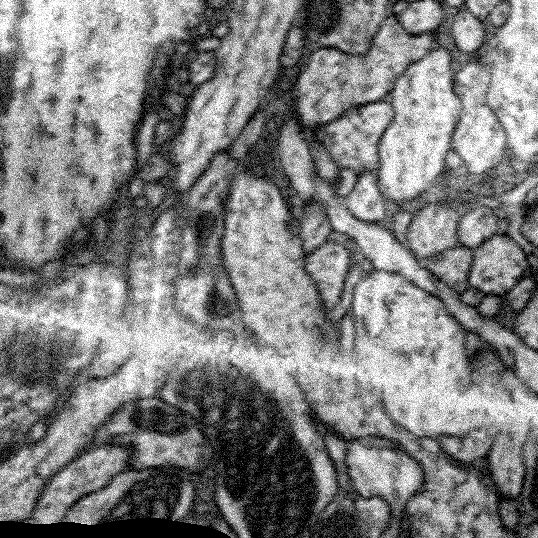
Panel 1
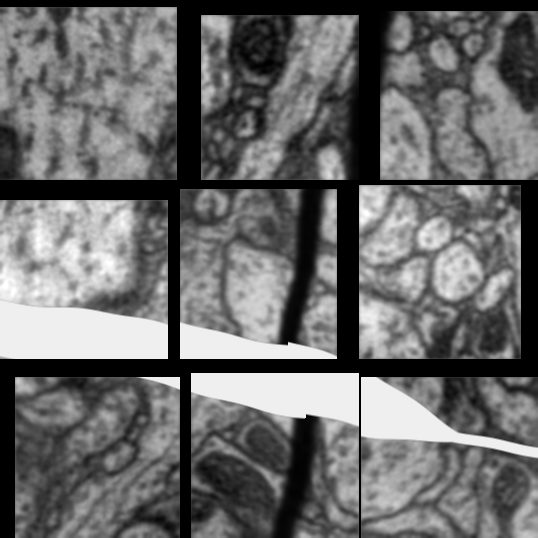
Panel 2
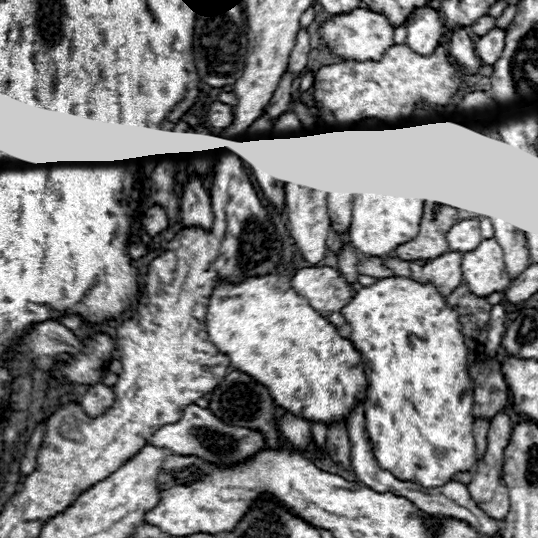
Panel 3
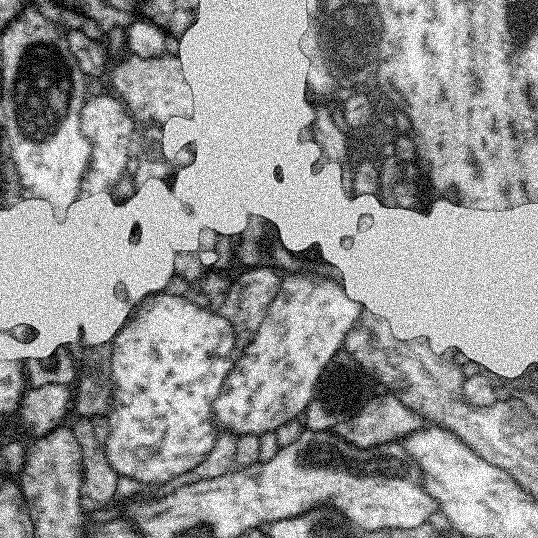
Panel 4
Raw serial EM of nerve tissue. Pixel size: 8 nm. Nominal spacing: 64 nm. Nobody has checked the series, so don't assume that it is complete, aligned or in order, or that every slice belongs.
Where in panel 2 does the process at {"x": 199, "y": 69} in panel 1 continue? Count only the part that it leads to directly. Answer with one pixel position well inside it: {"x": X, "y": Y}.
{"x": 247, "y": 123}

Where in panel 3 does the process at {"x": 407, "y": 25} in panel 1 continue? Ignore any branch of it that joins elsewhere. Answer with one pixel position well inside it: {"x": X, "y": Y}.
{"x": 426, "y": 29}

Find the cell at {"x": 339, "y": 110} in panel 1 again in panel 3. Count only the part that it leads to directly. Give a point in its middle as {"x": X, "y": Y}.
{"x": 386, "y": 91}

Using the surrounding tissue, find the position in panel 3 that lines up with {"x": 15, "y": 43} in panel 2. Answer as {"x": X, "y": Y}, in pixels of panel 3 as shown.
{"x": 9, "y": 53}

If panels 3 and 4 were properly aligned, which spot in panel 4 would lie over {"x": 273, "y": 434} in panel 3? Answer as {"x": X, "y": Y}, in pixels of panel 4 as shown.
{"x": 312, "y": 429}

